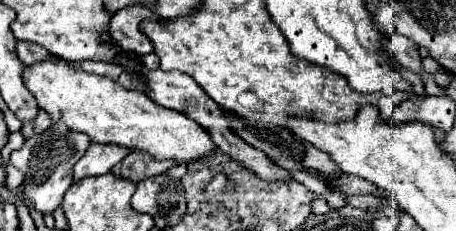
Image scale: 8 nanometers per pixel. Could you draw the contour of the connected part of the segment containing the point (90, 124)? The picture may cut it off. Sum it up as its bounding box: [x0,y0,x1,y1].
[24,61,220,165]

